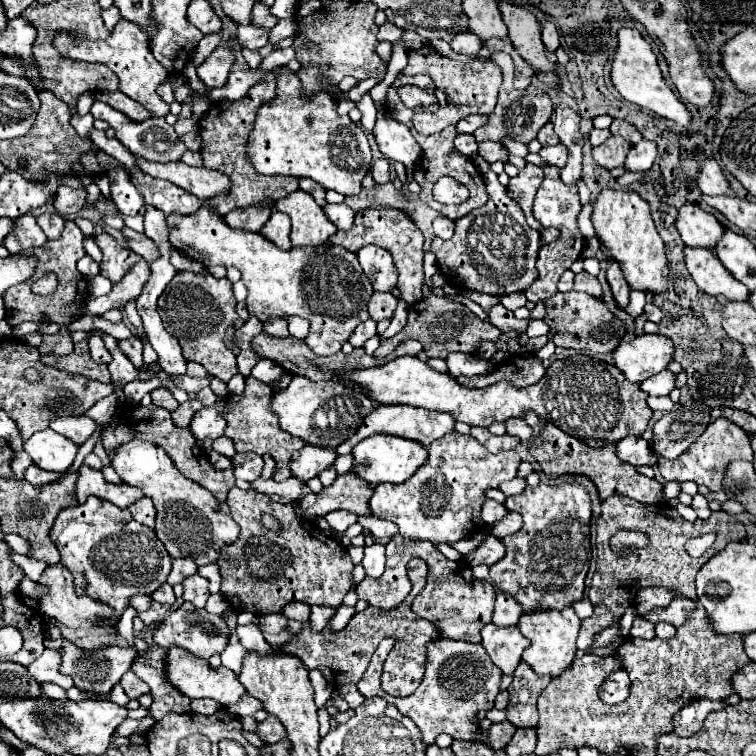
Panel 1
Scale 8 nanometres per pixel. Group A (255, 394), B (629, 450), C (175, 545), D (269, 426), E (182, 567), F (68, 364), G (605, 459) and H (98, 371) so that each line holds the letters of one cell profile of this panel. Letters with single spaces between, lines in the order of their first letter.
A D
B
C
E
F H
G

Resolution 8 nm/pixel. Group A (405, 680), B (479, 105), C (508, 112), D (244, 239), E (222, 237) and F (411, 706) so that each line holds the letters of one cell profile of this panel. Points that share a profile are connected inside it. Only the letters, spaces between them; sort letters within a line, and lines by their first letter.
A
B
C
D E
F

